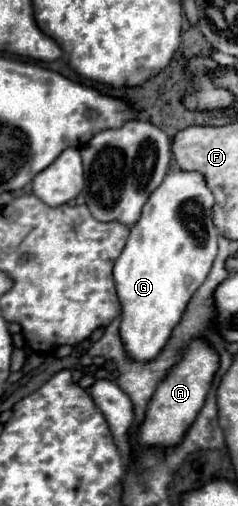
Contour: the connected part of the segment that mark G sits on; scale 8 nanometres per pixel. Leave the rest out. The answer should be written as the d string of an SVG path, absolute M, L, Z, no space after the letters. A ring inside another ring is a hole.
M174 169L164 177L164 183L150 195L148 203L144 205L140 221L130 229L126 247L114 265L114 281L122 305L120 339L124 343L124 351L130 361L146 363L154 361L160 355L160 351L172 337L174 327L182 321L188 301L192 299L196 289L204 283L218 251L218 229L214 227L210 215L212 205L214 197L208 191L202 175Z

